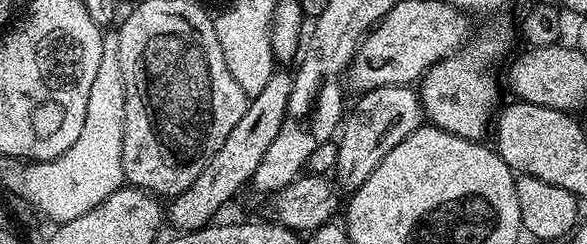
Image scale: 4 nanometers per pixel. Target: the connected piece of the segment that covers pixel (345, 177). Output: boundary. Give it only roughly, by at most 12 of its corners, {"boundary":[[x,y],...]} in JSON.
{"boundary":[[411,86],[362,91],[333,171],[353,192],[425,122]]}

